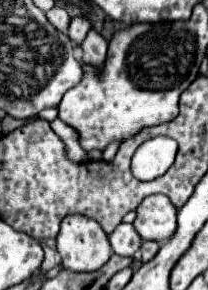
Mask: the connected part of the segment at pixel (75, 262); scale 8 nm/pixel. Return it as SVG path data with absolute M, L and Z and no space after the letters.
M67 215L63 219L57 235L57 251L63 257L63 267L69 271L95 271L113 253L103 227L83 215Z

